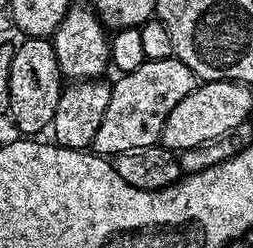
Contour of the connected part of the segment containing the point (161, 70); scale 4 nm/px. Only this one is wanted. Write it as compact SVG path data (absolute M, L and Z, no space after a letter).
M175 56L153 62L146 60L142 64L142 68L134 68L134 72L129 74L120 74L117 79L117 82L111 83L110 105L106 107L106 116L102 116L102 125L98 127L98 136L94 136L91 145L91 149L101 156L113 156L126 152L127 149L157 145L162 128L166 124L174 104L178 104L178 100L182 100L198 85L198 79L193 70L186 68L186 64L182 64L180 59Z

